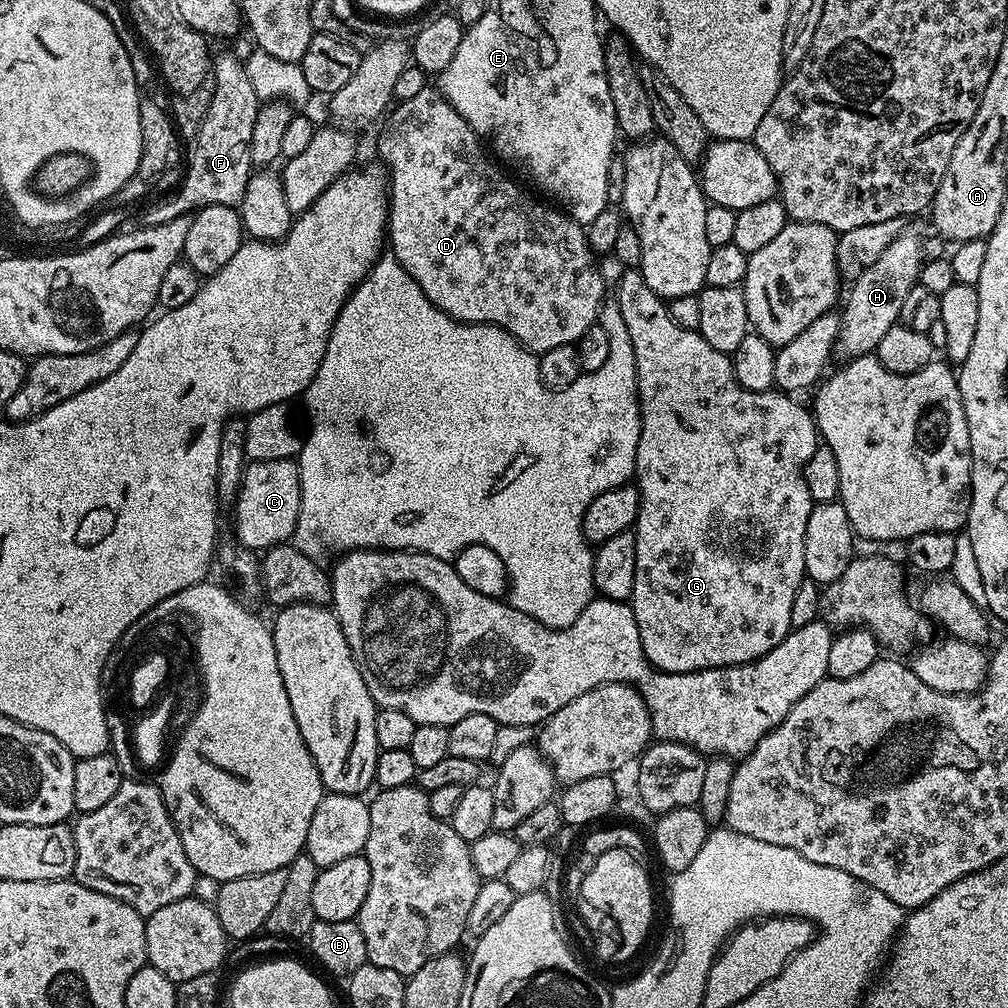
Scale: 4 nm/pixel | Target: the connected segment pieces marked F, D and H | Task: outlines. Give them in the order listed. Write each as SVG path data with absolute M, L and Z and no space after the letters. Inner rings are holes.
M228 50L213 59L210 73L216 79L214 94L208 113L201 123L194 143L192 157L187 157L186 171L175 189L173 200L156 204L144 212L143 223L165 224L179 216L187 216L197 210L217 204L236 208L246 194L246 182L252 177L254 165L250 158L250 142L254 134L254 118L261 101L256 99L254 86L246 78L244 60L235 51Z
M429 86L418 94L414 94L414 98L399 101L387 113L383 124L384 129L380 132L380 141L377 142L376 148L380 151L381 158L379 159L386 165L388 173L386 240L390 245L391 255L395 256L397 262L404 267L406 274L410 274L410 278L414 278L414 282L422 286L422 294L426 294L426 298L430 298L430 302L434 302L434 306L438 306L438 310L442 310L450 318L460 320L464 324L493 324L506 330L530 352L543 354L546 350L554 350L557 346L576 344L580 341L582 334L586 334L586 330L590 330L590 326L599 321L600 313L606 303L604 276L596 269L597 257L588 244L585 225L573 220L559 207L537 198L531 191L528 193L526 189L519 188L503 172L505 169L489 155L476 131L466 122L466 118L462 118L462 114L458 114L458 110L454 110L454 106L450 106L448 99L435 87Z
M904 231L890 246L886 246L886 251L874 266L866 266L866 270L851 281L849 288L852 289L848 292L844 312L839 313L840 329L834 349L837 357L855 358L875 353L878 342L882 342L882 334L897 324L902 314L902 302L920 278L920 265L924 260L921 241L921 234Z

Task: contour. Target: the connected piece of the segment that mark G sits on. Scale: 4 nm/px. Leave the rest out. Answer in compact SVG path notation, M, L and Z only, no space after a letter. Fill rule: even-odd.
M638 270L621 271L620 281L616 284L616 296L614 302L622 310L622 319L626 322L626 330L630 330L630 343L634 346L634 358L636 359L636 393L640 399L640 437L638 438L638 450L636 451L636 471L634 473L635 487L640 489L640 509L636 515L636 523L634 531L636 534L636 561L634 562L634 586L632 587L632 595L630 603L632 605L632 613L634 614L634 622L638 622L638 634L642 638L642 650L646 654L649 664L653 668L659 668L662 672L697 672L698 670L706 670L707 668L729 668L730 666L738 666L739 664L750 664L753 660L758 660L766 655L770 650L774 650L774 646L778 646L778 642L785 640L792 631L792 623L790 622L790 605L794 603L794 594L798 594L798 586L804 581L804 563L806 562L806 550L804 549L804 539L806 538L806 522L810 518L810 510L813 506L813 498L810 490L806 486L806 478L804 471L806 470L806 462L810 462L810 454L814 454L814 450L818 446L818 433L816 430L816 422L811 411L808 412L799 404L799 399L793 398L791 395L785 394L779 390L769 390L766 392L751 392L742 387L736 381L736 375L732 369L732 361L729 353L719 352L714 350L714 346L710 346L710 342L706 342L706 338L702 338L699 331L683 328L678 326L678 322L674 322L674 318L670 318L668 313L668 304L661 300L658 294L654 294L654 290L650 290L650 286L646 286L646 278Z

